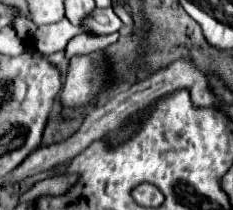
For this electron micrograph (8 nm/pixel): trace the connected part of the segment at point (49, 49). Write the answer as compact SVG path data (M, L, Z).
M67 18L55 22L55 24L47 24L47 26L39 26L37 32L33 34L33 44L39 52L43 52L45 56L63 50L67 46L67 42L79 34L81 28L73 26Z

